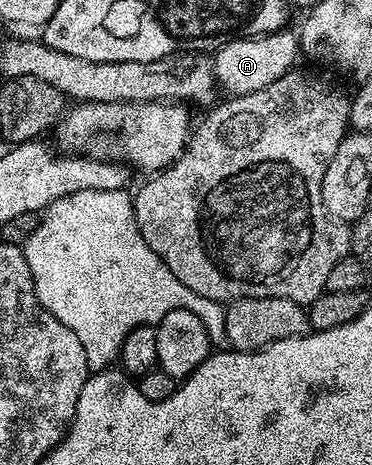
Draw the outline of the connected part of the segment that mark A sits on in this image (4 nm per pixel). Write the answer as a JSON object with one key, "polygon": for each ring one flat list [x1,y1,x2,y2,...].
{"polygon":[[291,29,274,31,268,35,254,35,248,39,231,39,224,47,214,52,215,81,227,90,228,96,257,93,265,85,273,85,277,77,296,66,295,58,300,58,301,48,296,32]]}

